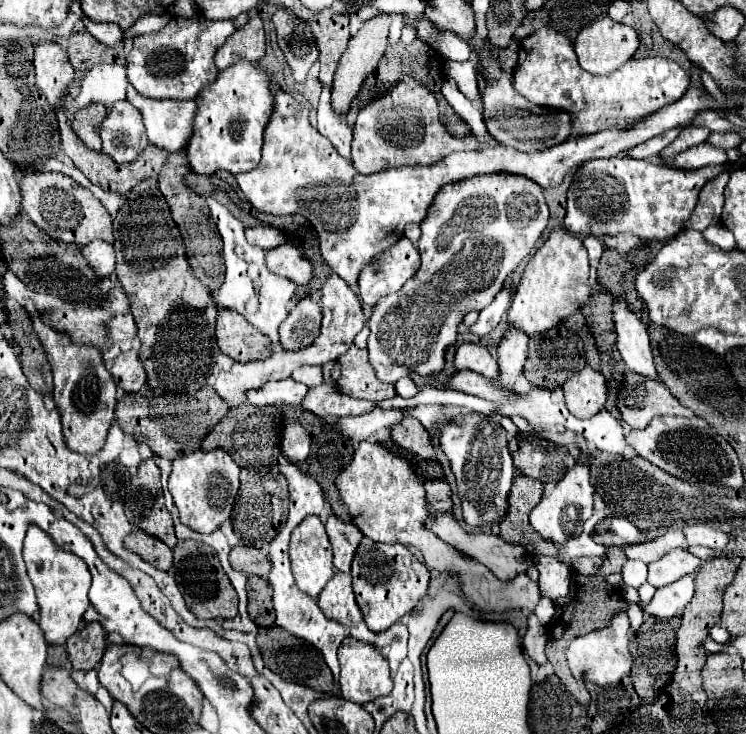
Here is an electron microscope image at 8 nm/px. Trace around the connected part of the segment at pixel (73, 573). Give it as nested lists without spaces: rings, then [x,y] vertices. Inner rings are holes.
[[[29,525],[25,543],[23,543],[23,561],[27,565],[29,579],[35,587],[37,603],[39,603],[39,625],[45,633],[47,643],[63,645],[67,637],[71,637],[79,623],[83,621],[83,613],[89,607],[89,585],[91,585],[91,573],[87,569],[87,563],[81,557],[75,557],[73,553],[67,553],[67,549],[61,549],[43,533],[43,529],[37,529],[37,525]]]

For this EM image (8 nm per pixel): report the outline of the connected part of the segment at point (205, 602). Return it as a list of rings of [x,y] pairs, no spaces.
[[[187,539],[175,545],[175,577],[181,585],[189,611],[199,619],[231,619],[237,615],[237,593],[223,573],[219,557],[213,549],[203,549],[197,541]]]

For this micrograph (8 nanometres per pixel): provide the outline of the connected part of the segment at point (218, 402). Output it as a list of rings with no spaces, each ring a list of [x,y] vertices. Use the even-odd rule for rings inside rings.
[[[211,385],[201,387],[195,395],[147,395],[125,393],[117,401],[115,419],[125,433],[131,433],[139,443],[147,443],[149,449],[165,459],[175,459],[201,449],[205,435],[217,425],[221,417],[229,413],[227,401],[223,401]]]

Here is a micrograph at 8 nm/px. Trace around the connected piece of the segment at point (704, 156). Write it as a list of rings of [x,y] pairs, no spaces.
[[[701,143],[697,147],[691,147],[691,149],[679,153],[675,157],[675,161],[669,165],[677,167],[677,169],[699,169],[705,165],[719,165],[725,161],[727,161],[727,155],[723,149],[715,149],[707,143]]]

